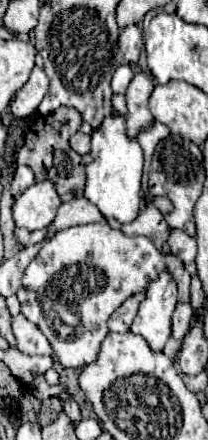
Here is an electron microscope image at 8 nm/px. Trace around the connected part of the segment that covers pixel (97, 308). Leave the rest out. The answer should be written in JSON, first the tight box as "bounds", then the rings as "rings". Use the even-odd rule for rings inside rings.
{"bounds":[17,221,189,367],"rings":[[[107,221],[99,223],[89,223],[89,225],[77,225],[69,227],[63,231],[57,231],[49,241],[43,243],[35,259],[29,263],[25,269],[25,275],[21,279],[21,289],[17,291],[17,297],[21,301],[21,313],[39,329],[45,333],[49,339],[55,357],[61,361],[63,367],[83,367],[89,365],[97,353],[103,337],[107,335],[107,317],[131,295],[141,293],[147,289],[147,285],[159,277],[163,271],[163,265],[171,269],[171,275],[175,277],[179,285],[179,301],[187,303],[189,301],[189,273],[179,257],[173,253],[159,253],[147,237],[127,237],[123,231],[115,231],[109,227]],[[45,295],[61,295],[61,299],[45,311]]]}

